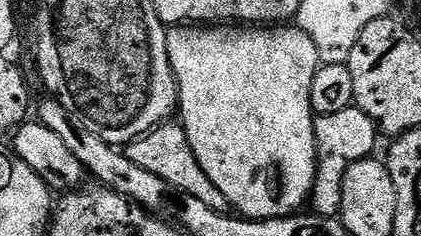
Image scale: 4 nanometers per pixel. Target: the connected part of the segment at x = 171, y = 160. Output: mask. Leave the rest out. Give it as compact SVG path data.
M165 123L157 125L149 133L143 133L135 141L123 146L123 153L128 156L130 163L138 163L138 167L143 167L145 171L150 171L153 175L158 175L158 179L166 179L170 187L178 187L178 191L187 191L189 195L194 195L206 207L214 207L214 211L228 213L230 206L226 195L210 183L210 175L202 171L198 159L194 155L194 147L190 147L190 139L186 139L186 131L183 124Z

